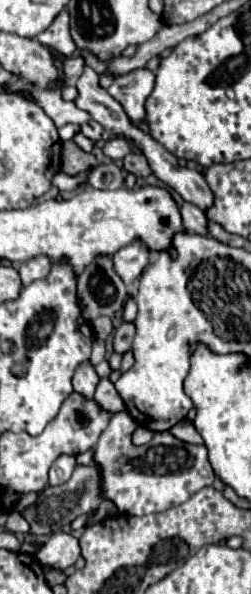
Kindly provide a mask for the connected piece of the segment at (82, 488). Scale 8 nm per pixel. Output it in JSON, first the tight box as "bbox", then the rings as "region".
{"bbox":[20,465,102,535],"region":[[[96,465],[88,467],[76,467],[70,481],[66,481],[60,487],[46,487],[38,493],[38,501],[20,511],[20,515],[28,521],[32,535],[52,535],[54,531],[62,529],[64,525],[70,525],[78,515],[88,513],[96,509],[102,501],[100,495],[100,469]]]}

